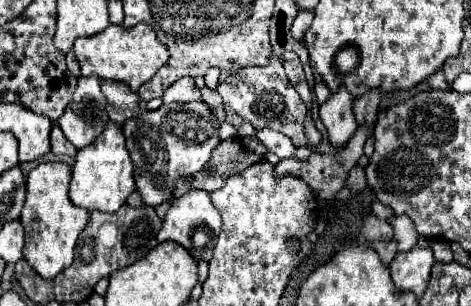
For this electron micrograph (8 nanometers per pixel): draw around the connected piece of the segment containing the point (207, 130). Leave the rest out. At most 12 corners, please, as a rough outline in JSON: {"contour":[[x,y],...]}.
{"contour":[[170,103],[122,125],[142,205],[206,165],[220,121]]}

